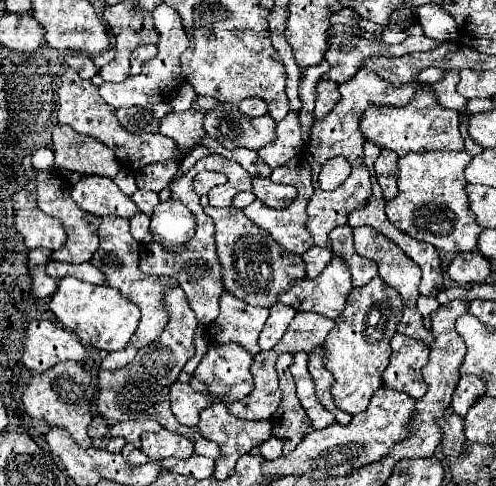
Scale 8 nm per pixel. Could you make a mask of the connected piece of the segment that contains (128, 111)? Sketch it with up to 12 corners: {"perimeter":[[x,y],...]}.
{"perimeter":[[168,103],[116,109],[126,131],[156,133],[170,113]]}

